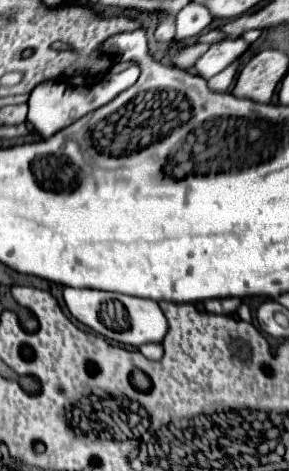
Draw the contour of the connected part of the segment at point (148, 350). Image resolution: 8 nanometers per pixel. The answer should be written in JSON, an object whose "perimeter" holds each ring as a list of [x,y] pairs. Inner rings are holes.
{"perimeter":[[[150,343],[150,345],[142,345],[140,349],[138,349],[146,359],[154,359],[154,361],[158,361],[160,357],[162,357],[162,345],[158,345],[158,343]]]}

